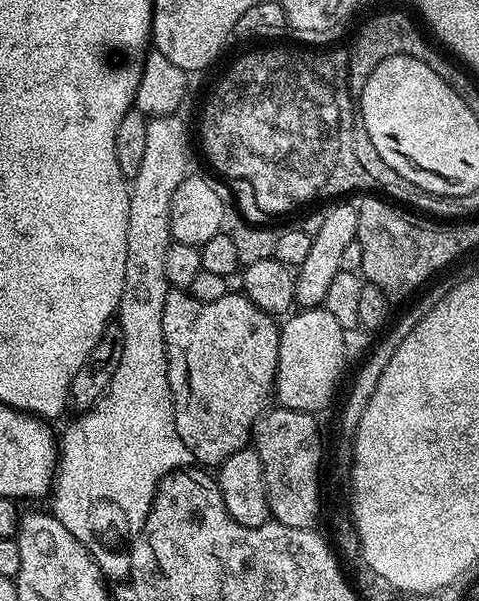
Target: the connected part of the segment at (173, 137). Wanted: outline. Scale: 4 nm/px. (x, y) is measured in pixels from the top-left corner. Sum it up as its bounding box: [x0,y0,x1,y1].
[53,113,194,544]

